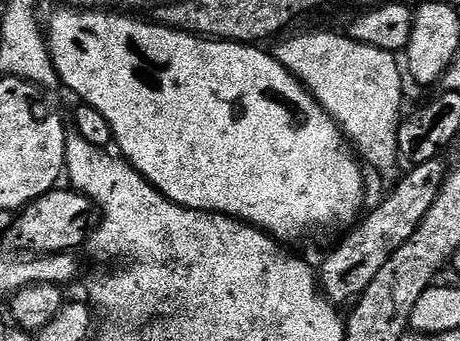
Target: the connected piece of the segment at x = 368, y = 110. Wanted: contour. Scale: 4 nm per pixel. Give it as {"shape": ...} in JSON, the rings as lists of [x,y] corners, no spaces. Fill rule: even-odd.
{"shape":[[[298,33],[289,37],[282,39],[287,41],[277,42],[276,56],[280,64],[324,107],[326,114],[360,150],[361,160],[369,168],[371,165],[382,177],[397,178],[400,173],[398,127],[404,116],[404,69],[399,58],[380,51],[380,47],[353,41],[349,35]]]}

